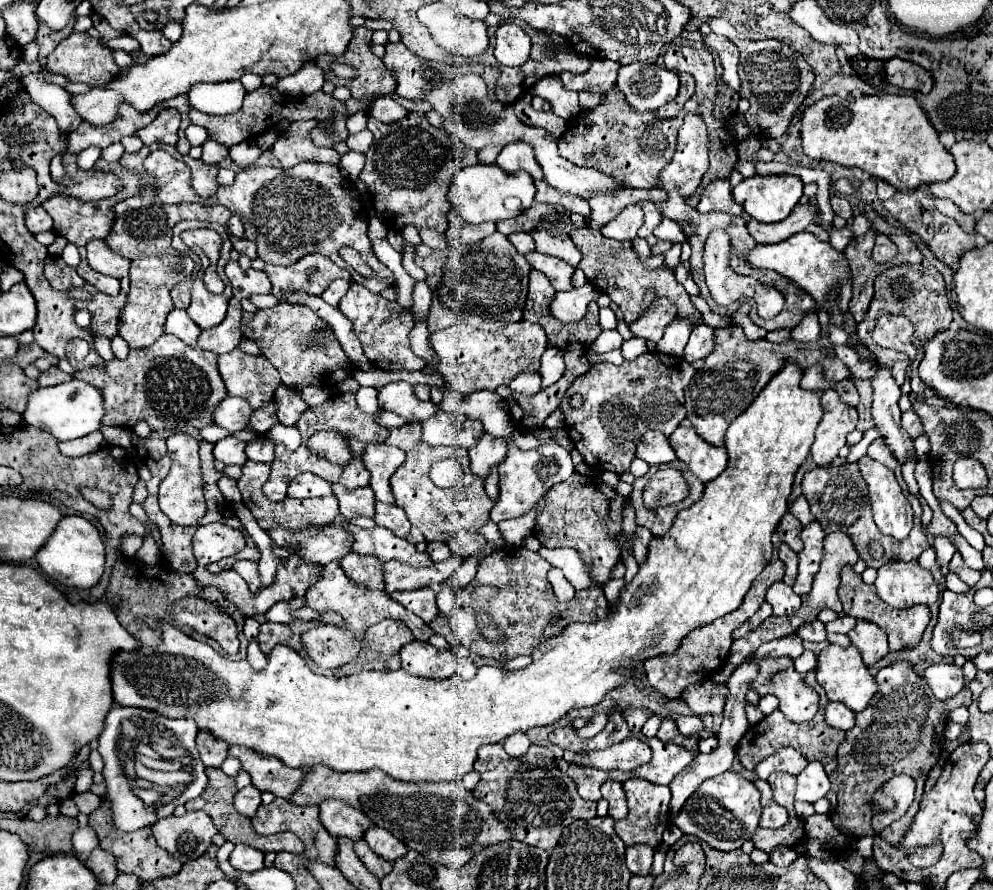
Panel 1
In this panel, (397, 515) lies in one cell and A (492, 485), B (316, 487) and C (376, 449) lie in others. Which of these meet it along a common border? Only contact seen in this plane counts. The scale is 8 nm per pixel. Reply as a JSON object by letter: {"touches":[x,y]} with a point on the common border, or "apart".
{"A":"apart","B":"apart","C":{"touches":[385,502]}}

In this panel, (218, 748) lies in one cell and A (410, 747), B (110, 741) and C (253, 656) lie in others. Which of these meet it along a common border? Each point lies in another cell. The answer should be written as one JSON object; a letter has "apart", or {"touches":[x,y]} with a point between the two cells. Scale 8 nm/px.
{"A":{"touches":[215,737]},"B":{"touches":[198,751]},"C":"apart"}

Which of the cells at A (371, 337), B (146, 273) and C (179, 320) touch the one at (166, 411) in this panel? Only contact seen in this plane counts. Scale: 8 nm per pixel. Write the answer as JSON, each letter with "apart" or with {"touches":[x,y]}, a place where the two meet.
{"A":"apart","B":{"touches":[147,345]},"C":{"touches":[179,339]}}

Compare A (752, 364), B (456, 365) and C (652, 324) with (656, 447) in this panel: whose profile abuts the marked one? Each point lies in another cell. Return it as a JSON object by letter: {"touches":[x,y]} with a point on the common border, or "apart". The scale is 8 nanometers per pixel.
{"A":"apart","B":"apart","C":"apart"}

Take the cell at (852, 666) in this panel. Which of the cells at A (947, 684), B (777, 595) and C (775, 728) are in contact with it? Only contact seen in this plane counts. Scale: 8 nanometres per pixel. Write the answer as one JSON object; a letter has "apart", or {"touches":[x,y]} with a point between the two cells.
{"A":"apart","B":"apart","C":{"touches":[821,686]}}

